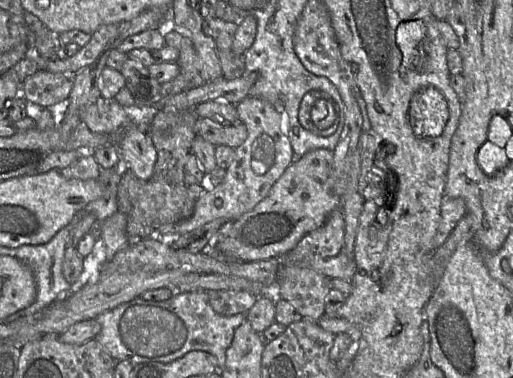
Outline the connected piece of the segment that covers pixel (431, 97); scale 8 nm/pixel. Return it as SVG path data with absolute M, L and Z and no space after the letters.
M432 86L425 87L413 95L409 114L413 130L421 138L440 136L450 115L444 95Z

